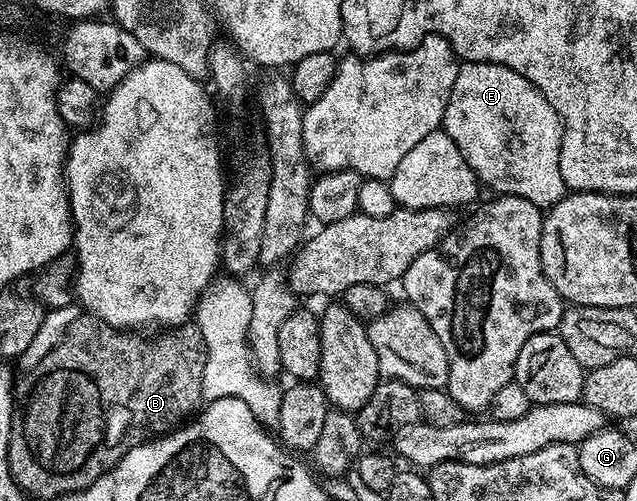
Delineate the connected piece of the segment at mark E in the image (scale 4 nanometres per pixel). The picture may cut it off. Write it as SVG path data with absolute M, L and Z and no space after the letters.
M463 62L459 66L456 73L456 85L452 85L452 97L448 97L448 105L444 109L444 117L442 118L442 127L448 133L448 137L452 137L452 141L456 141L456 145L460 149L460 153L464 153L464 157L468 161L468 165L475 173L478 174L479 184L491 187L491 192L498 195L515 195L516 197L524 197L528 201L532 201L537 207L549 209L563 199L568 193L568 188L564 177L560 177L560 149L562 148L562 118L556 113L556 109L552 109L550 102L543 97L542 92L535 89L526 78L520 73L516 73L512 69L508 69L499 63L467 63Z

